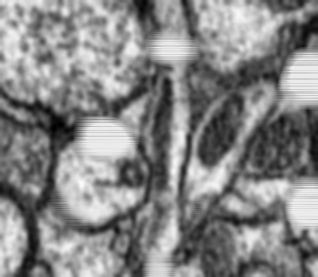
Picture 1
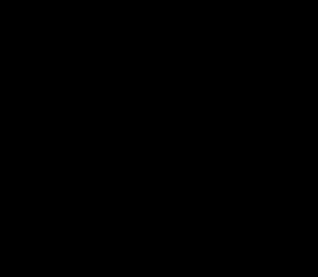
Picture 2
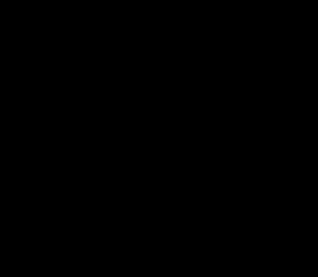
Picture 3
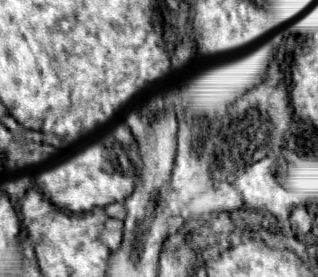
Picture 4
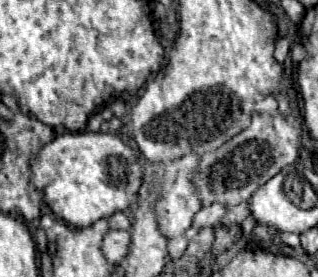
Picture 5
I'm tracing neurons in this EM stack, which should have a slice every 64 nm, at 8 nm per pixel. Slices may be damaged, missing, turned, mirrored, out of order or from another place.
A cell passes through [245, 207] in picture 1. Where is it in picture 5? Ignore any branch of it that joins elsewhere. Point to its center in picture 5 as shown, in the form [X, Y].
[207, 216]

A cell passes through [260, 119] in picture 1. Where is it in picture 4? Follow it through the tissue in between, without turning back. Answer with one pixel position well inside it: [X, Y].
[190, 179]

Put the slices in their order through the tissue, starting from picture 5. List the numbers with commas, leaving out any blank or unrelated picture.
5, 4, 1

